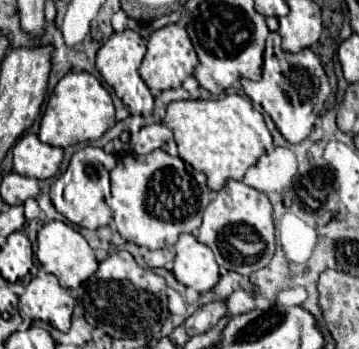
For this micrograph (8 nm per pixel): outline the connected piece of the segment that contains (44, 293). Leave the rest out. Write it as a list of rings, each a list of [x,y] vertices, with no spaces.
[[[40,269],[20,296],[18,310],[24,320],[42,320],[60,332],[68,332],[74,304],[72,294],[60,286],[58,278]]]

